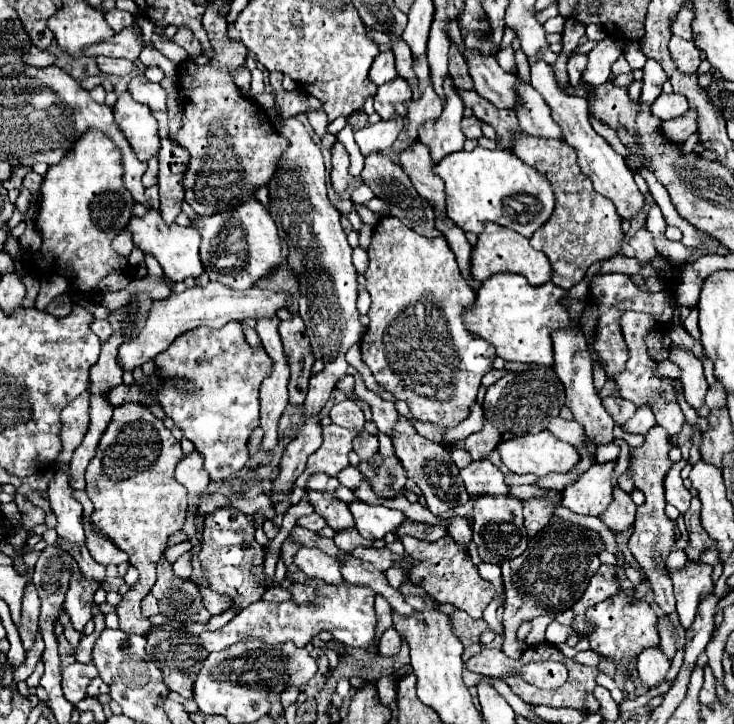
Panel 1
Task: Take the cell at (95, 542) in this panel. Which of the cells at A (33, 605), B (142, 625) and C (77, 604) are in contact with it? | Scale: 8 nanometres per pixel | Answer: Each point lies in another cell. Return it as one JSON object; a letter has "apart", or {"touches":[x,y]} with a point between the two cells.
{"A":"apart","B":{"touches":[120,548]},"C":"apart"}

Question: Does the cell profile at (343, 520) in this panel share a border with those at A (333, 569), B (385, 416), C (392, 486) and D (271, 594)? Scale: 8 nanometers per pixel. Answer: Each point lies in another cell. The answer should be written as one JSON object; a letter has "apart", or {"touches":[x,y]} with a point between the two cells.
{"A":"apart","B":"apart","C":"apart","D":"apart"}

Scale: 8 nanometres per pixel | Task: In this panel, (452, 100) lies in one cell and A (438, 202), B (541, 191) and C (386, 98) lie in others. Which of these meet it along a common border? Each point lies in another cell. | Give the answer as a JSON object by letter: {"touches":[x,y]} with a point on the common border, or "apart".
{"A":{"touches":[428,150]},"B":{"touches":[448,154]},"C":"apart"}

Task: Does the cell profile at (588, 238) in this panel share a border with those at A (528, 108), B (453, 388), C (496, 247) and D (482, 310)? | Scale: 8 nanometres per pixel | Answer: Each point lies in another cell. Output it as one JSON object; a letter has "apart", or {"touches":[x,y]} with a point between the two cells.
{"A":{"touches":[541,137]},"B":"apart","C":{"touches":[545,256]},"D":{"touches":[559,286]}}

